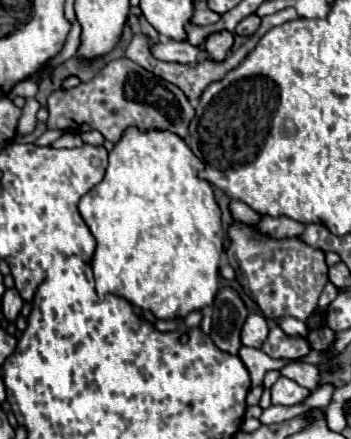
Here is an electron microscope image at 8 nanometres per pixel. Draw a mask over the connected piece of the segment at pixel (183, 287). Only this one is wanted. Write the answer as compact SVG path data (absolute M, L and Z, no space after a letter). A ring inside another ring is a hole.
M136 128L124 132L122 140L110 152L104 180L80 200L80 214L96 238L92 270L98 296L120 296L134 308L150 310L160 320L186 318L190 312L212 304L218 290L224 230L212 186L198 178L200 170L202 162L180 136L160 130L140 132Z

